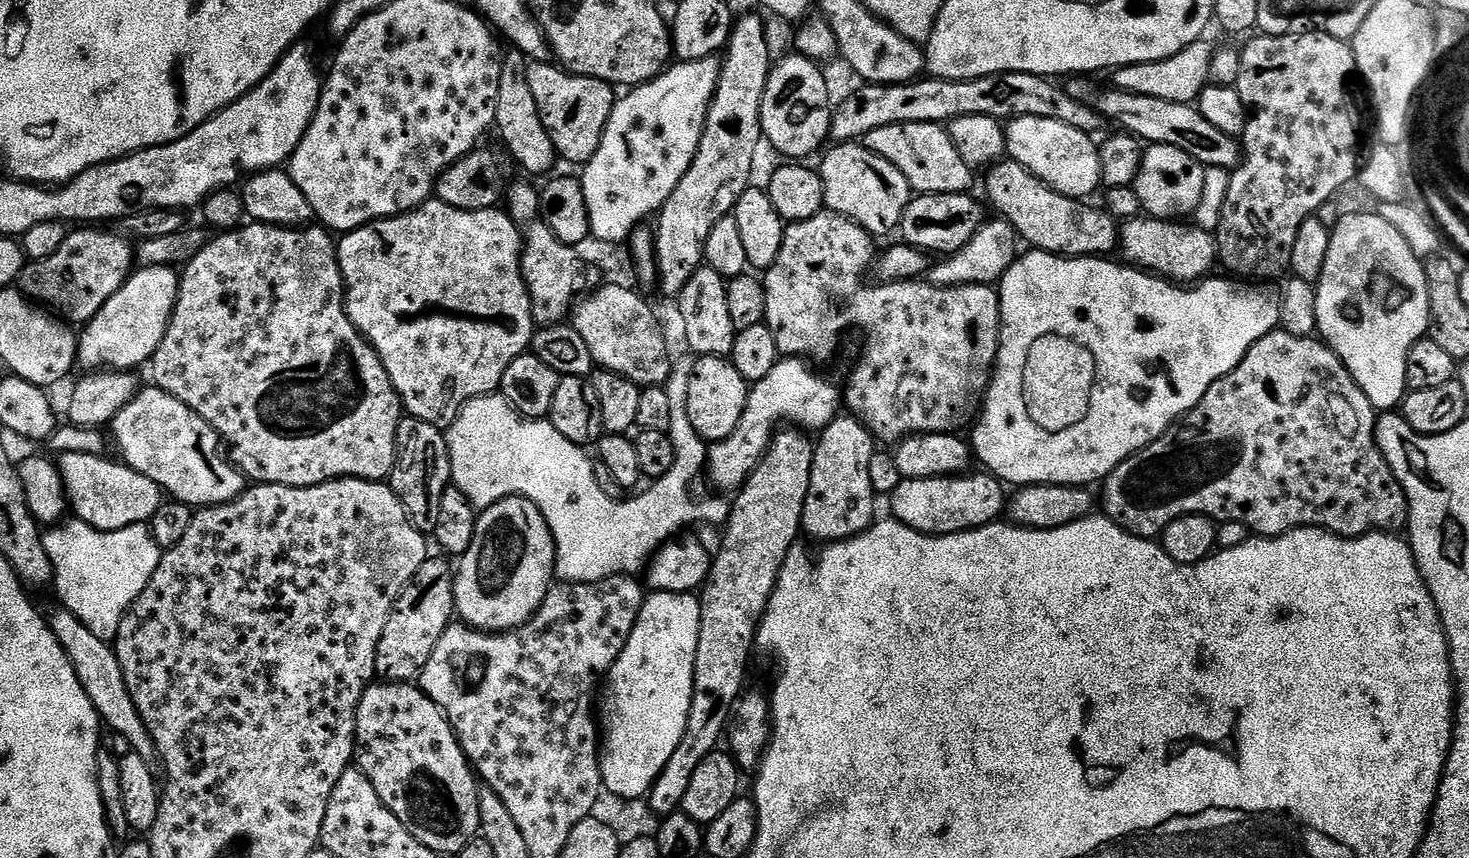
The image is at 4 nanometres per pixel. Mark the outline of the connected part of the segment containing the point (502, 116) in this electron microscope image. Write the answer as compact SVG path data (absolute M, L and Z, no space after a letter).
M515 50L509 53L502 70L494 128L497 133L500 131L500 140L508 147L507 155L513 161L516 159L530 175L540 176L558 164L556 147L554 142L550 142L550 134L546 134L546 126L538 114L538 102L534 102L534 94L530 91L526 58Z

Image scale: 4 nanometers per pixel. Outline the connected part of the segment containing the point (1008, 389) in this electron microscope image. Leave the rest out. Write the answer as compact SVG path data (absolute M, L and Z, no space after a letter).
M1028 250L1017 255L1014 263L1009 266L1006 274L998 281L998 291L1000 294L1000 349L996 355L996 367L992 374L992 382L988 386L988 395L984 398L982 411L978 417L978 423L971 429L970 443L975 459L985 464L987 471L995 476L997 480L1005 485L1011 486L1031 486L1034 484L1067 484L1069 486L1093 486L1099 485L1108 477L1116 467L1122 462L1126 462L1126 458L1130 458L1136 452L1141 452L1146 446L1150 446L1163 432L1168 431L1181 418L1188 415L1192 409L1198 406L1198 402L1206 394L1206 390L1210 390L1210 386L1214 382L1218 382L1226 374L1233 372L1235 368L1242 362L1242 358L1250 350L1250 346L1254 346L1254 342L1258 342L1266 334L1277 331L1280 323L1280 302L1281 293L1276 292L1275 287L1265 286L1260 282L1241 282L1236 278L1227 278L1228 280L1212 280L1205 279L1203 282L1197 283L1195 286L1181 286L1179 283L1163 279L1151 272L1143 271L1135 266L1125 266L1123 263L1115 264L1115 259L1101 258L1099 256L1078 256L1069 258L1066 256L1055 256L1049 252L1038 252Z

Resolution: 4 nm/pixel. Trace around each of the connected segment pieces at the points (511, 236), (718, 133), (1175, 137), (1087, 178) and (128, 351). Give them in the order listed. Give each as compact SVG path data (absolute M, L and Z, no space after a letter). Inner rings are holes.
M433 198L415 212L392 216L389 220L378 220L365 228L343 233L336 245L336 253L344 279L350 322L354 322L354 326L378 354L382 366L386 366L386 374L390 374L390 382L396 393L400 395L403 411L413 420L430 422L430 426L441 430L451 428L466 404L480 397L493 395L499 389L510 364L533 347L534 333L538 325L532 316L532 299L522 276L521 257L524 255L524 237L520 235L516 223L507 211L467 212Z
M763 15L744 16L735 21L732 26L732 36L728 47L722 56L720 81L708 111L708 121L702 134L702 142L696 151L690 170L684 175L679 187L671 199L664 204L659 213L660 229L655 229L656 241L656 271L658 273L658 288L668 296L679 297L692 281L695 274L705 263L705 252L708 239L718 226L718 222L729 219L736 211L736 203L742 194L753 183L752 167L756 164L756 151L762 145L762 129L760 115L762 114L762 98L768 85L768 79L774 67L774 55L768 49L768 32L764 29Z
M1072 78L1067 81L1066 87L1070 98L1088 104L1099 112L1105 121L1113 120L1117 129L1123 130L1127 135L1136 137L1145 145L1161 144L1162 146L1175 146L1190 154L1205 168L1227 168L1235 170L1242 159L1242 144L1239 139L1230 134L1222 134L1206 118L1202 118L1199 107L1191 104L1175 104L1166 102L1164 98L1149 98L1146 95L1130 94L1121 88L1113 87L1112 92L1099 92L1088 78Z
M1018 118L1007 121L1008 152L1030 174L1046 182L1058 194L1071 200L1087 201L1088 196L1102 188L1100 179L1100 150L1089 133L1074 130L1066 122L1054 122L1050 118Z
M175 267L135 271L96 317L83 325L78 336L79 367L95 374L101 370L127 372L136 370L139 364L147 365L168 330L179 293L180 276Z

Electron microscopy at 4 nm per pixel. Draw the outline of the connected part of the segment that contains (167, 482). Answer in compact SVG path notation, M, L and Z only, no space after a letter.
M148 386L145 392L139 391L112 419L110 436L114 448L120 451L119 459L138 474L150 478L171 499L173 496L184 504L211 506L229 504L245 491L246 477L232 463L220 435L197 412L190 410L190 406L160 388Z

